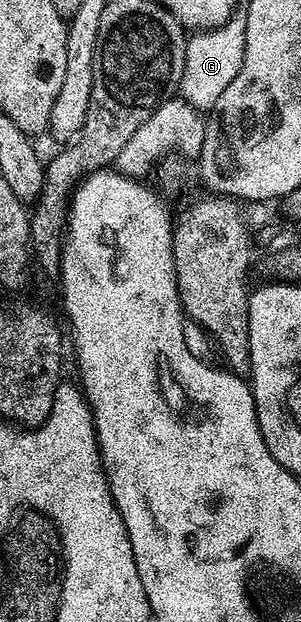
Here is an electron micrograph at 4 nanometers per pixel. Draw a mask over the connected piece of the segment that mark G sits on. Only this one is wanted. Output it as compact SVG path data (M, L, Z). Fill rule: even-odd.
M242 16L230 20L227 26L193 33L186 41L182 78L178 89L183 100L200 112L213 109L222 91L238 76L245 58L245 20Z

